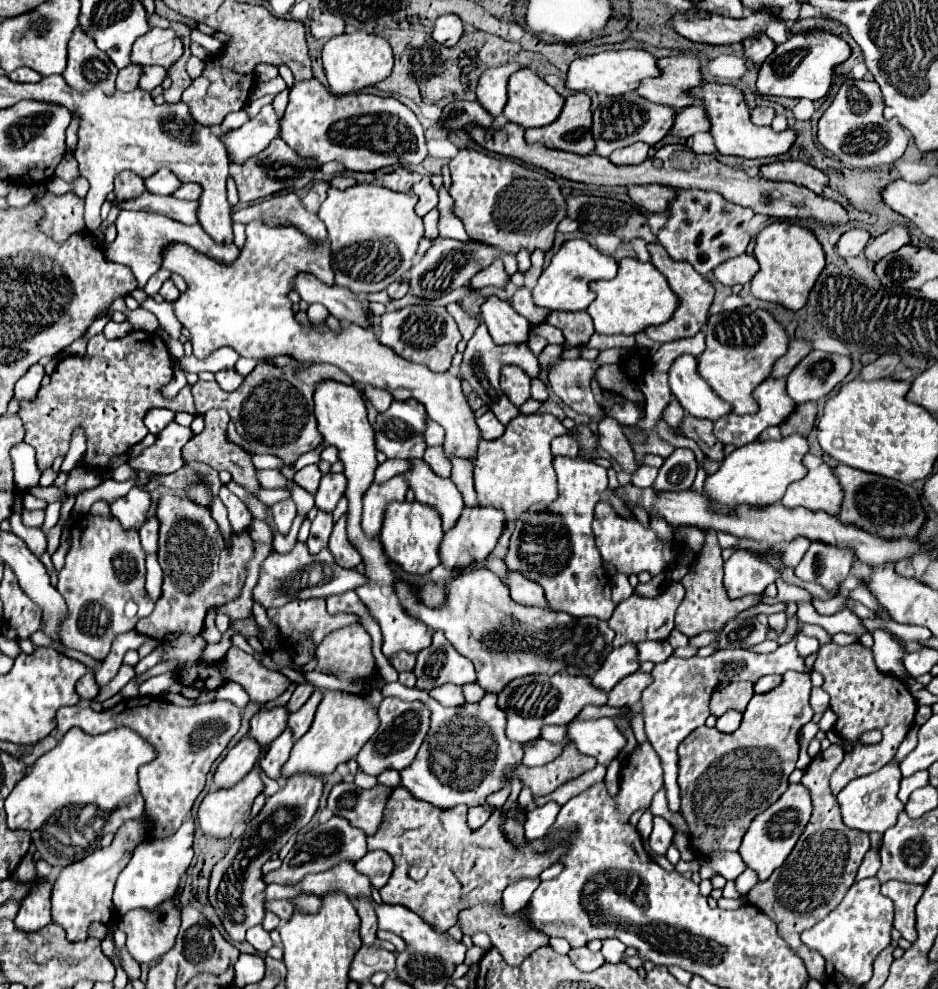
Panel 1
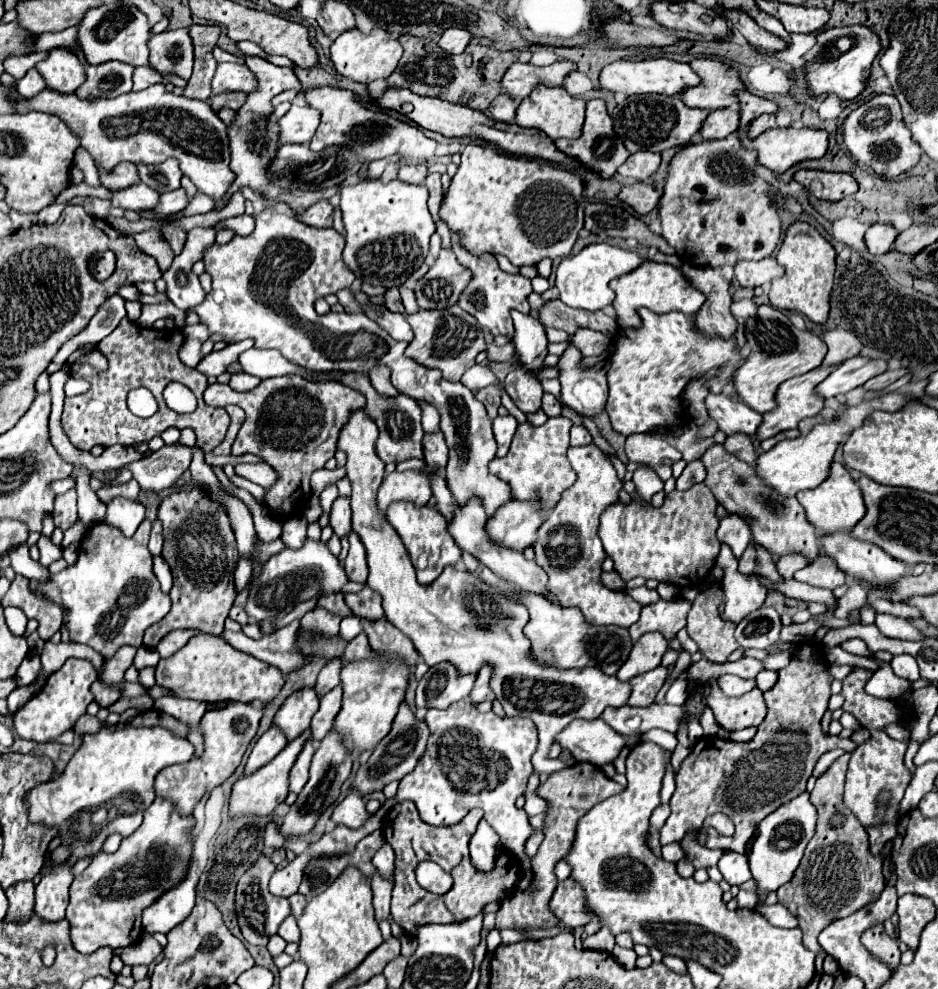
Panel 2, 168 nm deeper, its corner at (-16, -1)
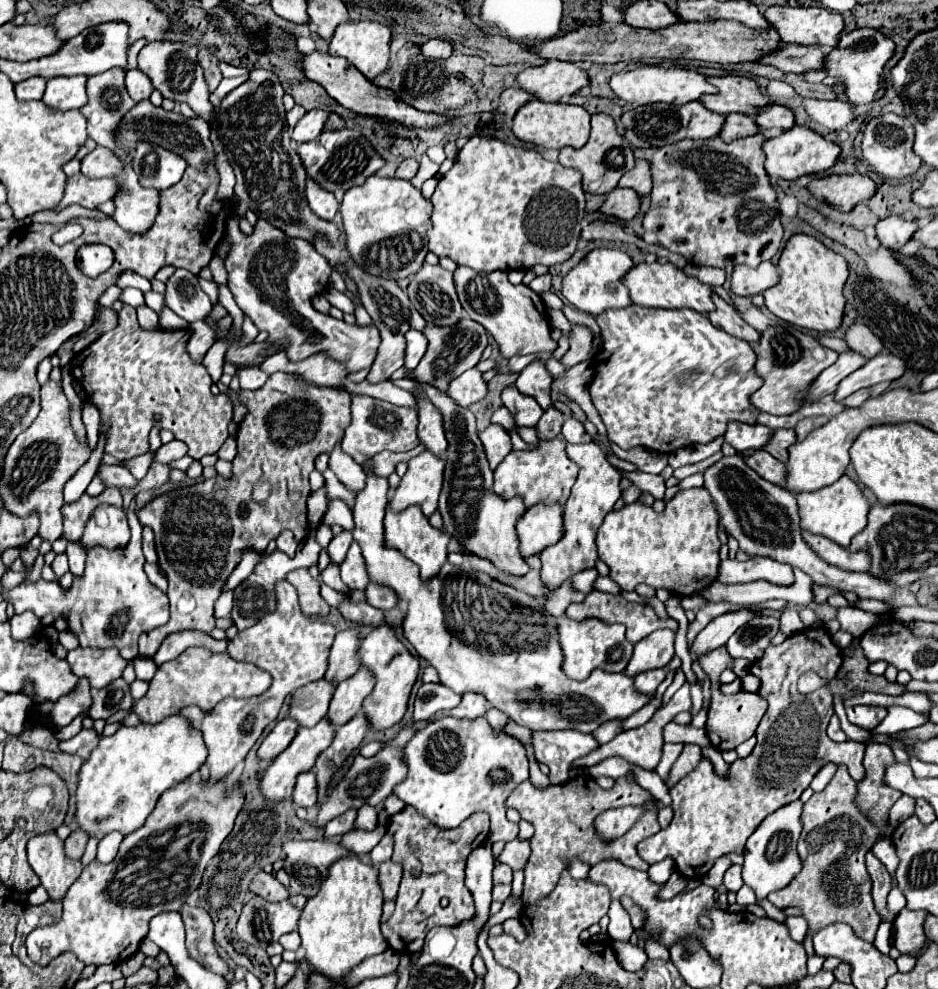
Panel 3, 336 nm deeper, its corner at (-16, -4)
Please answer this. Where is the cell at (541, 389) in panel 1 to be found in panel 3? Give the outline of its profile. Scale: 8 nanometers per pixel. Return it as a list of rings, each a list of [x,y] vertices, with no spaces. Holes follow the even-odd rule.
[[[550,407],[548,411],[544,411],[544,415],[540,417],[538,425],[536,425],[536,433],[538,433],[538,439],[540,441],[548,441],[548,439],[554,439],[560,435],[560,429],[562,429],[562,423],[564,423],[564,415]]]

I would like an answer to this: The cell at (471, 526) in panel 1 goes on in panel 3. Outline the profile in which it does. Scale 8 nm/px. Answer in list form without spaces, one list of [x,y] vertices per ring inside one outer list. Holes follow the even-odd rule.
[[[538,503],[530,507],[524,517],[518,521],[518,537],[520,537],[520,551],[524,557],[538,555],[544,547],[558,543],[564,535],[564,521],[562,521],[564,507],[562,505],[544,505]]]

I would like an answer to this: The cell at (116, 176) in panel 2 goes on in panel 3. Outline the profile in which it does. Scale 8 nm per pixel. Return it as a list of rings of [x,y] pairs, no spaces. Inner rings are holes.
[[[96,147],[82,159],[82,173],[90,179],[100,179],[100,177],[116,177],[122,169],[122,163],[114,153],[106,147]]]

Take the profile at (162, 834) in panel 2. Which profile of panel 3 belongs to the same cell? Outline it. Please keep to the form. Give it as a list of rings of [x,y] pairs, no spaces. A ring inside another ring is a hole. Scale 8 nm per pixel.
[[[186,779],[174,785],[172,789],[168,789],[160,797],[156,809],[150,813],[146,823],[134,833],[124,837],[118,857],[112,863],[102,865],[100,861],[92,861],[82,869],[80,877],[70,885],[70,889],[62,899],[64,903],[62,919],[54,925],[38,927],[26,937],[28,957],[38,965],[48,965],[56,955],[64,951],[72,951],[86,965],[96,965],[96,967],[104,963],[122,963],[128,957],[132,957],[148,933],[150,919],[158,913],[180,911],[188,895],[200,887],[206,865],[218,853],[222,841],[232,831],[232,823],[240,813],[242,805],[244,805],[244,793],[240,791],[240,787],[228,789],[226,781],[212,783],[212,781]]]

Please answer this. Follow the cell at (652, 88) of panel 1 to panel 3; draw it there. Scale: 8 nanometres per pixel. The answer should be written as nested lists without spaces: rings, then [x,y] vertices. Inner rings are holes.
[[[728,75],[728,77],[708,77],[708,81],[718,87],[718,95],[704,95],[702,105],[714,113],[756,115],[760,109],[770,105],[770,99],[760,93],[760,87],[754,79]]]

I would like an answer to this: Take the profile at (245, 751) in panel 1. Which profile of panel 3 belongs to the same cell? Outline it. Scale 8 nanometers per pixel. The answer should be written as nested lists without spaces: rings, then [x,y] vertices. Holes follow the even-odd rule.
[[[286,717],[286,719],[278,721],[276,727],[262,741],[262,745],[258,749],[258,757],[268,759],[268,761],[276,759],[290,745],[290,741],[294,739],[296,731],[298,731],[298,723],[294,719]]]

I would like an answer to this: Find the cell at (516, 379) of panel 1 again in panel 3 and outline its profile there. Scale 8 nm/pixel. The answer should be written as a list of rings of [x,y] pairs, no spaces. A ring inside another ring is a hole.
[[[514,385],[502,391],[502,401],[504,401],[504,407],[512,411],[516,427],[536,427],[538,419],[544,413],[540,405],[536,405],[536,399],[528,395],[520,395],[520,391]]]

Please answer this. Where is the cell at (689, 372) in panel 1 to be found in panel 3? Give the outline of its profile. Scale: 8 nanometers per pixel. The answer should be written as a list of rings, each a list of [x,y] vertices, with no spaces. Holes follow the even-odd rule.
[[[730,423],[724,441],[730,443],[736,451],[760,451],[770,441],[770,437],[772,437],[772,429],[764,425]]]

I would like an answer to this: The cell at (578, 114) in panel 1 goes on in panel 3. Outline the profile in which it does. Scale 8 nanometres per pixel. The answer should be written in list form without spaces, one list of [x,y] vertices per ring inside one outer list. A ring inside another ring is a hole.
[[[604,113],[592,115],[592,131],[590,131],[588,143],[582,149],[572,149],[572,147],[560,149],[558,159],[564,167],[574,167],[582,173],[582,189],[586,193],[592,193],[592,195],[610,193],[618,185],[618,179],[634,167],[634,151],[618,135],[614,119],[610,115],[604,115]]]

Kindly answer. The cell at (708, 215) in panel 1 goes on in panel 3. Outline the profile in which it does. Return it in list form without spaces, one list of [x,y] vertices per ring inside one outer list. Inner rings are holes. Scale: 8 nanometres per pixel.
[[[752,135],[724,143],[720,137],[712,139],[682,139],[668,147],[658,147],[650,159],[652,171],[652,205],[644,215],[644,229],[654,229],[658,245],[680,253],[692,265],[710,265],[710,267],[734,267],[748,265],[758,267],[762,261],[772,259],[782,241],[782,225],[776,191],[768,181],[764,171],[764,153],[762,153],[764,135]]]

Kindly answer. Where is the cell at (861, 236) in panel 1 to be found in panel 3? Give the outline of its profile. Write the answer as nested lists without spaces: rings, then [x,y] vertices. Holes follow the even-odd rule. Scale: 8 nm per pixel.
[[[892,215],[888,219],[882,219],[876,225],[876,235],[878,235],[882,247],[898,251],[900,247],[904,247],[912,239],[916,229],[918,229],[918,225],[914,221],[906,221],[898,215]]]

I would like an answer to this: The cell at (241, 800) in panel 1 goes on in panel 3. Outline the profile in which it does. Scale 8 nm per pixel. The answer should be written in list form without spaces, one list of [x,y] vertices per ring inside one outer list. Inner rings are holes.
[[[324,717],[320,723],[316,723],[314,727],[300,727],[296,737],[292,739],[290,747],[286,747],[286,751],[282,751],[274,761],[272,761],[272,767],[268,767],[260,779],[260,791],[266,799],[272,799],[272,801],[282,801],[282,799],[288,799],[294,791],[294,785],[296,785],[296,777],[304,771],[310,771],[314,767],[314,761],[316,757],[330,747],[334,739],[334,727],[332,723],[328,721],[328,717]]]

